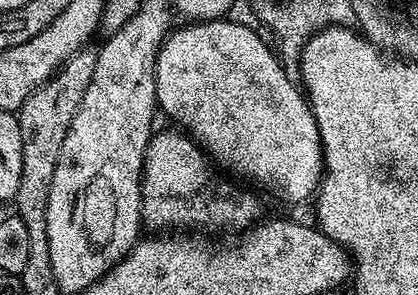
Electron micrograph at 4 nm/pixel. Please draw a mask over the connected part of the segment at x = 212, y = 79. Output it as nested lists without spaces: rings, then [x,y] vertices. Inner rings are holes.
[[[218,19],[215,21],[199,21],[178,27],[166,37],[161,44],[161,50],[157,52],[157,103],[160,112],[166,113],[173,121],[178,121],[180,128],[188,136],[192,137],[206,154],[218,166],[222,165],[225,169],[230,169],[233,173],[238,173],[241,177],[246,177],[249,181],[254,181],[257,185],[269,189],[273,197],[278,197],[281,201],[286,201],[289,205],[297,205],[300,201],[305,201],[314,196],[317,186],[321,184],[321,174],[325,168],[325,156],[321,150],[321,136],[319,127],[315,123],[315,115],[311,111],[306,94],[299,88],[298,82],[287,79],[283,71],[280,59],[276,52],[271,48],[270,43],[264,42],[260,32],[256,28],[252,29],[249,25],[240,25],[237,21],[230,19]]]

